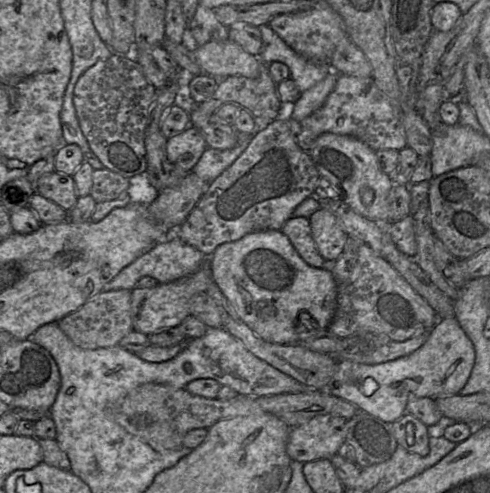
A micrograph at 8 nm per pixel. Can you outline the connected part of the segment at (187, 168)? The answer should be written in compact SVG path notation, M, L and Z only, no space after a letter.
M190 126L167 140L167 158L177 168L189 173L192 172L191 170L207 147L201 132L197 128Z

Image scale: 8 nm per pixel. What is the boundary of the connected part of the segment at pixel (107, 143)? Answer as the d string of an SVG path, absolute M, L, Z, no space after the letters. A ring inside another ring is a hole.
M122 54L98 61L78 79L73 103L79 125L105 168L128 179L146 172L144 137L155 95L156 88L147 81L140 65Z

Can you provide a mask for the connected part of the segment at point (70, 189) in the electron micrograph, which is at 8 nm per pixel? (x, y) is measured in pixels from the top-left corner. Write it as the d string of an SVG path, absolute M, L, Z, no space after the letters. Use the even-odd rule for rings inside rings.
M53 171L42 176L35 186L35 193L70 211L78 200L73 177Z

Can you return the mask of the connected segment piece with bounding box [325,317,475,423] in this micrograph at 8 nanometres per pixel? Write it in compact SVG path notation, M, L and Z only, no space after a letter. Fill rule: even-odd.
M438 318L426 342L407 356L379 364L337 361L336 371L325 391L356 405L360 412L393 423L406 413L409 399L459 393L470 377L474 363L474 345L457 319Z

